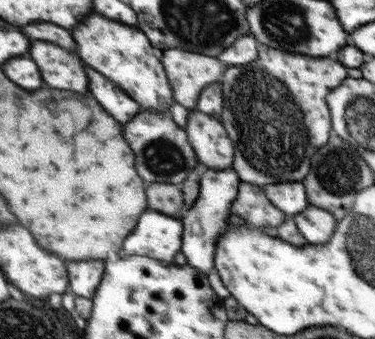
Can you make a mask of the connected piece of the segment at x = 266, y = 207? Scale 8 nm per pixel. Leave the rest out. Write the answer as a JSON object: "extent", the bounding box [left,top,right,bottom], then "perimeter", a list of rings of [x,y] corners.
{"extent":[230,182,287,228],"perimeter":[[[241,182],[238,187],[238,196],[230,209],[249,226],[255,228],[279,227],[287,218],[278,206],[267,201],[263,187],[249,182]]]}

